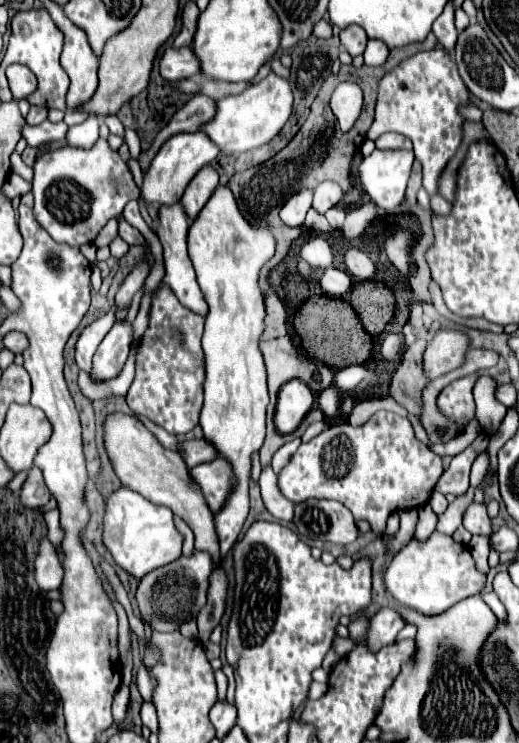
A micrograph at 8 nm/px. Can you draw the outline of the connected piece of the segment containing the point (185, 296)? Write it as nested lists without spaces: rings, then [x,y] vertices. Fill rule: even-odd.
[[[174,203],[174,205],[158,209],[158,229],[156,229],[156,235],[160,237],[160,243],[162,243],[162,249],[164,249],[164,267],[166,267],[166,275],[164,275],[162,283],[166,283],[174,291],[174,295],[178,297],[178,301],[184,307],[188,307],[190,311],[194,311],[198,315],[206,315],[208,313],[208,305],[206,305],[204,295],[202,295],[202,291],[198,287],[196,273],[194,273],[192,261],[188,257],[188,245],[186,245],[188,227],[190,227],[190,219],[188,219],[184,207],[180,207],[180,203]]]

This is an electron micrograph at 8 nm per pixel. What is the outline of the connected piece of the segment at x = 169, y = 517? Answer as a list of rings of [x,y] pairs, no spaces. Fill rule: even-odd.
[[[126,487],[108,495],[102,525],[102,543],[112,553],[116,565],[136,579],[156,567],[176,561],[182,555],[182,535],[174,527],[174,513]]]

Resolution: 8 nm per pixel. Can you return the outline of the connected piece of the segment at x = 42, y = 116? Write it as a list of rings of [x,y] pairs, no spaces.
[[[32,105],[30,107],[30,113],[26,117],[26,123],[28,125],[40,125],[46,119],[48,119],[48,109],[46,107],[38,107],[38,105]]]

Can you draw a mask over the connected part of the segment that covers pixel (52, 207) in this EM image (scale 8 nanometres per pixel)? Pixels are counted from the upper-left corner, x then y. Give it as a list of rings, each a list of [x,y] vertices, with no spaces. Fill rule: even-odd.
[[[98,139],[90,149],[66,145],[54,151],[44,151],[36,157],[32,185],[38,223],[54,241],[72,247],[92,243],[108,219],[118,217],[124,205],[140,195],[128,165],[120,159],[118,151],[110,149],[106,139]]]

